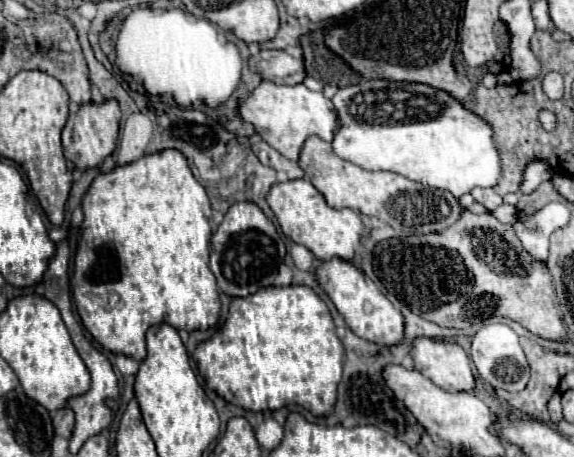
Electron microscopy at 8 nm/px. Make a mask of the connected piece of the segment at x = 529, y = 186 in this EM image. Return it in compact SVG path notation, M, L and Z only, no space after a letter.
M535 160L531 162L527 168L525 168L525 176L523 176L523 184L521 184L521 192L529 194L533 192L541 182L549 180L551 178L551 170L545 162L541 160Z

